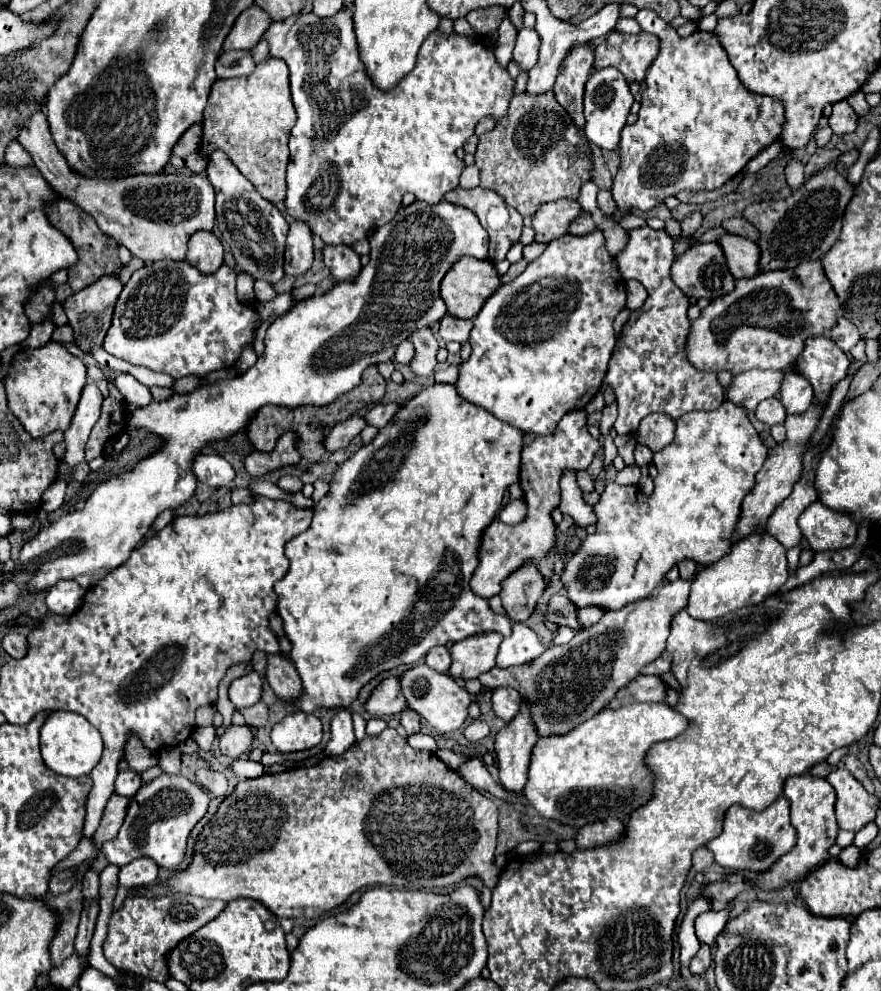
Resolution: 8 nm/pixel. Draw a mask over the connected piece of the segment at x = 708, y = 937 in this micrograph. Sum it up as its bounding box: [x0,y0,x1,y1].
[695,908,731,946]

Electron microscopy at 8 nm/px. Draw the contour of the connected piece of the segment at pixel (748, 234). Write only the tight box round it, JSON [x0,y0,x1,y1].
[721,216,759,240]

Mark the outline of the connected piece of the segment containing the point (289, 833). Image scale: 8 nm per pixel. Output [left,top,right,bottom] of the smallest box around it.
[131,728,499,918]

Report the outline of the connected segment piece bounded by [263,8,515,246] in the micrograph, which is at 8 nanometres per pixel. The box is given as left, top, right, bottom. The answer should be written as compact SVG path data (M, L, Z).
M343 8L341 12L337 12L331 18L319 18L315 14L295 14L289 16L285 20L273 22L271 28L265 32L263 36L269 42L271 48L271 56L273 58L283 58L289 66L291 72L291 94L293 94L293 104L297 110L297 124L291 130L291 138L289 138L289 150L291 150L291 160L287 166L287 198L285 198L285 214L289 218L301 220L311 228L311 234L319 236L325 246L333 246L337 242L347 242L349 246L353 246L355 242L367 238L375 228L385 226L401 208L401 198L405 192L413 192L417 196L417 200L429 202L429 204L437 204L441 202L443 194L449 190L455 190L459 186L459 176L465 168L465 162L461 158L457 158L457 148L465 144L465 140L473 134L475 124L483 118L483 116L493 116L495 120L507 114L507 106L513 98L513 80L509 78L507 70L501 68L495 60L493 48L473 40L473 38L465 38L459 36L457 32L453 32L451 36L441 34L439 30L431 32L427 36L427 40L421 44L419 56L417 56L417 66L413 68L413 74L407 74L391 92L381 92L377 90L371 80L365 74L365 68L359 60L357 54L357 40L355 40L355 32L353 32L353 20L351 20L351 10Z

